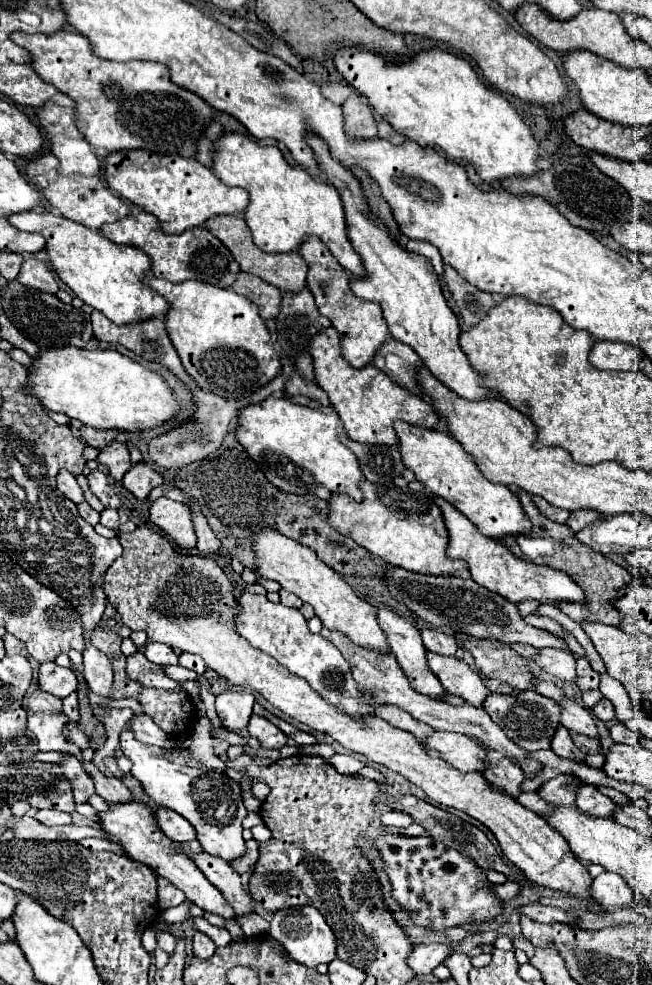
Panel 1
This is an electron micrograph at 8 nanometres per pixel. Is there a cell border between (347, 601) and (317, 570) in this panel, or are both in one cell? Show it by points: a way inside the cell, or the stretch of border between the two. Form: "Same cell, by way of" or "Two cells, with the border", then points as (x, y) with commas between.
Same cell, by way of (327, 595)

